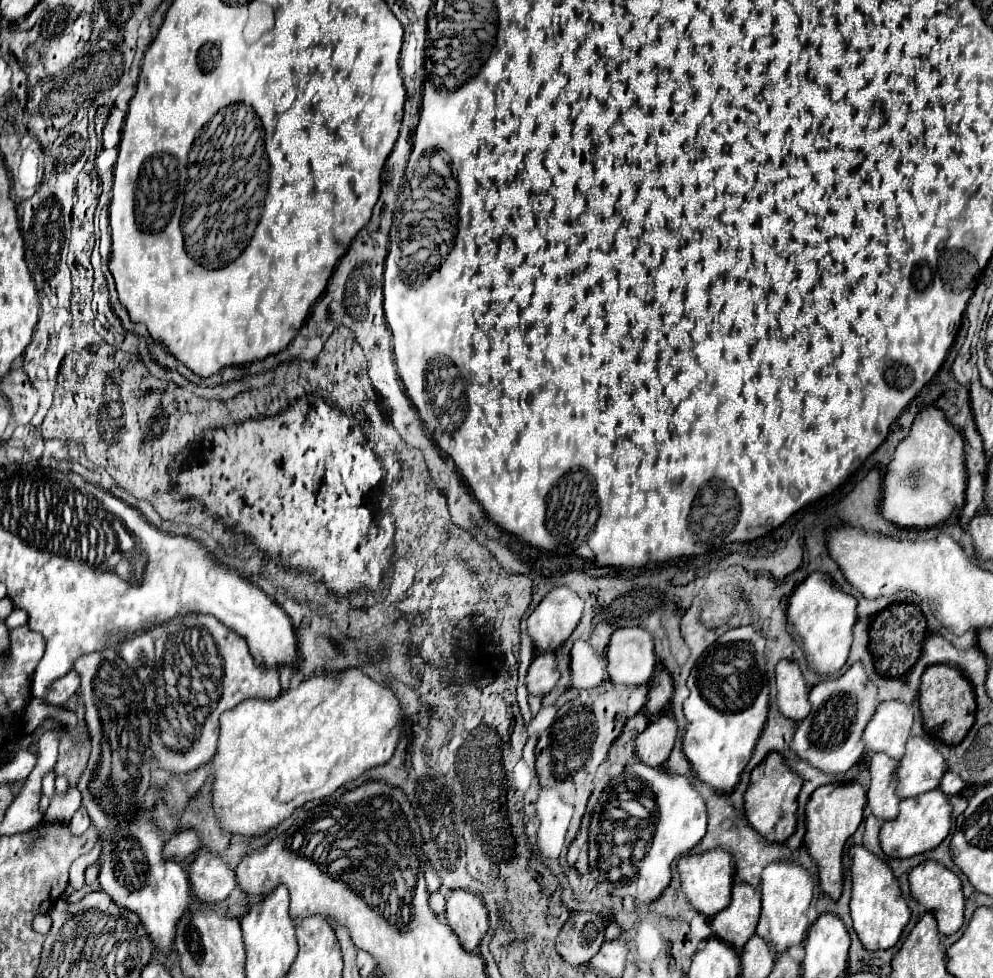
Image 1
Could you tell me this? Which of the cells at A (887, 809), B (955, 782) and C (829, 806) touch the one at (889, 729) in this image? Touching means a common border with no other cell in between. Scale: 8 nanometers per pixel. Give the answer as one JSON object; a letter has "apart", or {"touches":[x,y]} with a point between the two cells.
{"A":{"touches":[885,754]},"B":"apart","C":"apart"}

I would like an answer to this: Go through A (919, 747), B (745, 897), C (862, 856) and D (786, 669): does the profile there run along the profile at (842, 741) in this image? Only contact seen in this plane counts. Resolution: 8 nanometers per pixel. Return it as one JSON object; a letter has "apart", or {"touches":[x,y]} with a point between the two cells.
{"A":"apart","B":"apart","C":"apart","D":{"touches":[810,705]}}

